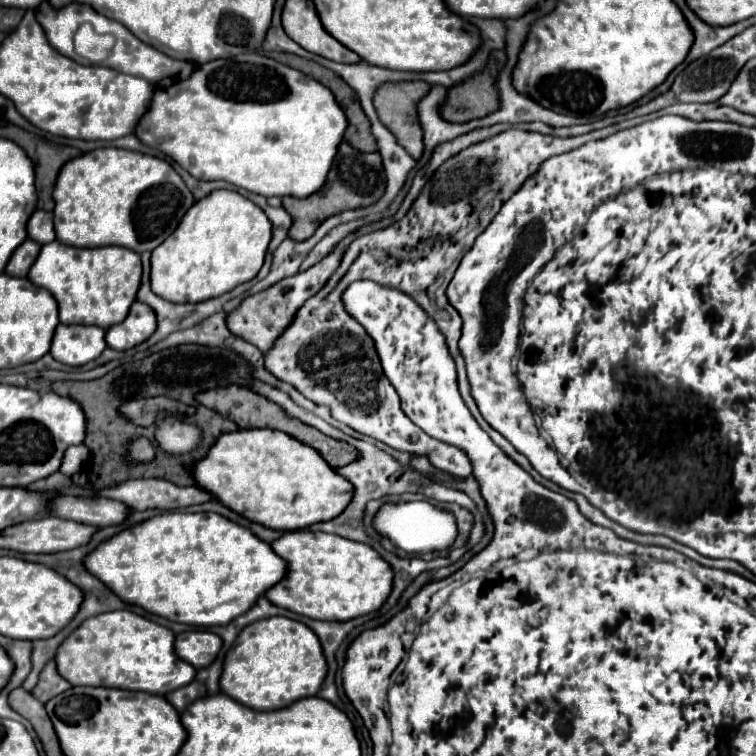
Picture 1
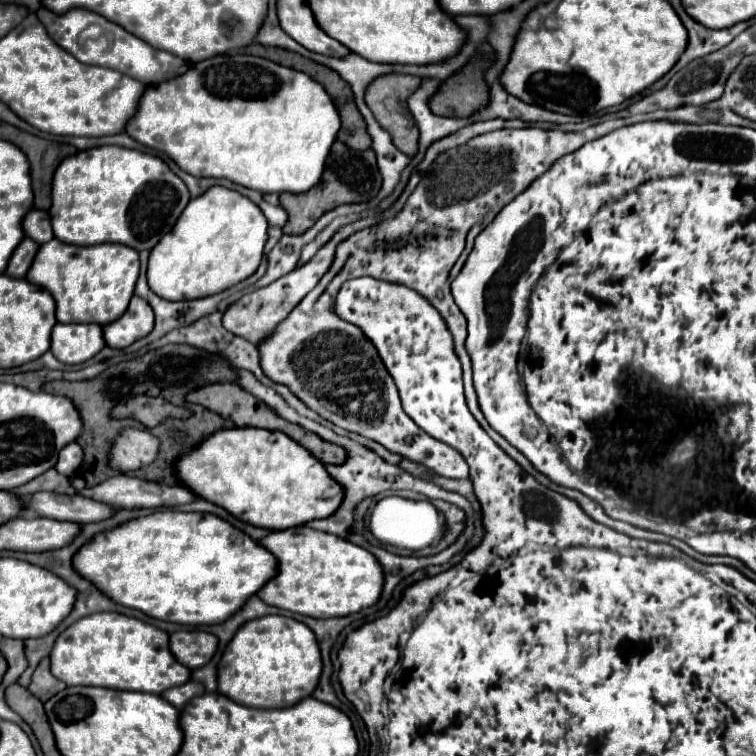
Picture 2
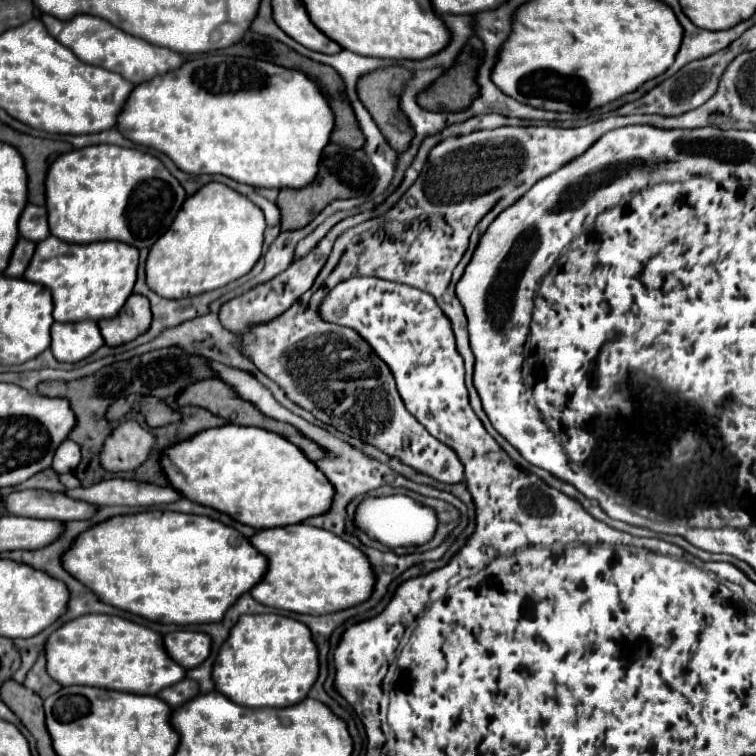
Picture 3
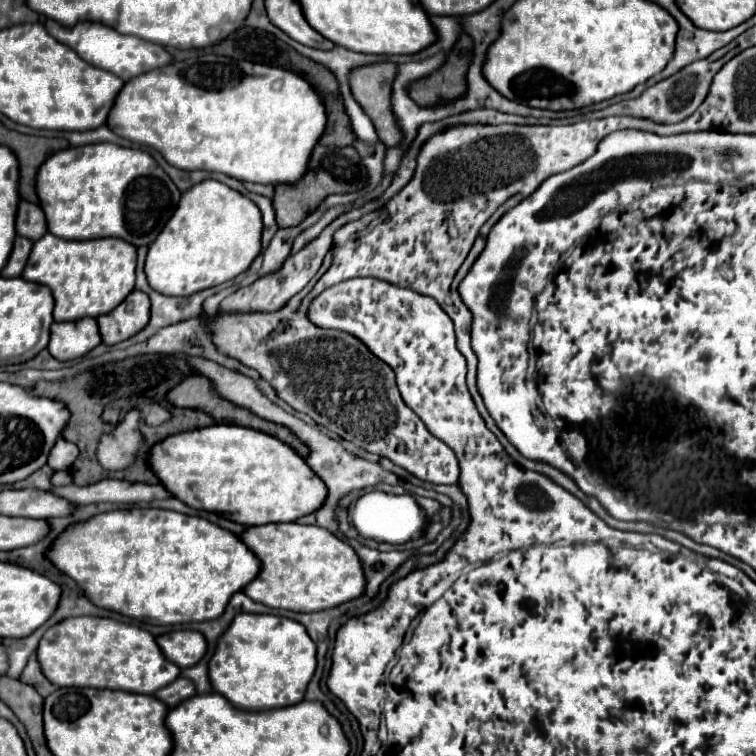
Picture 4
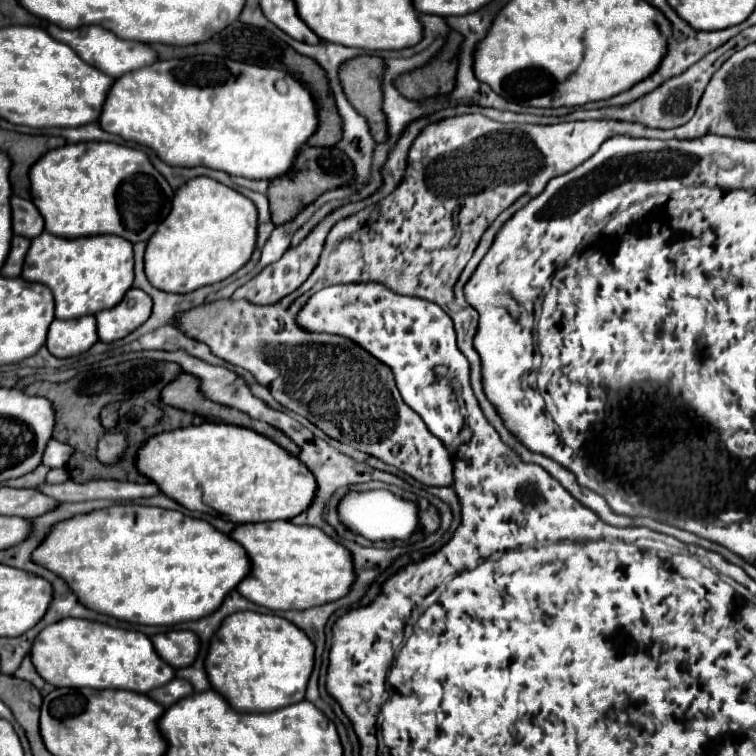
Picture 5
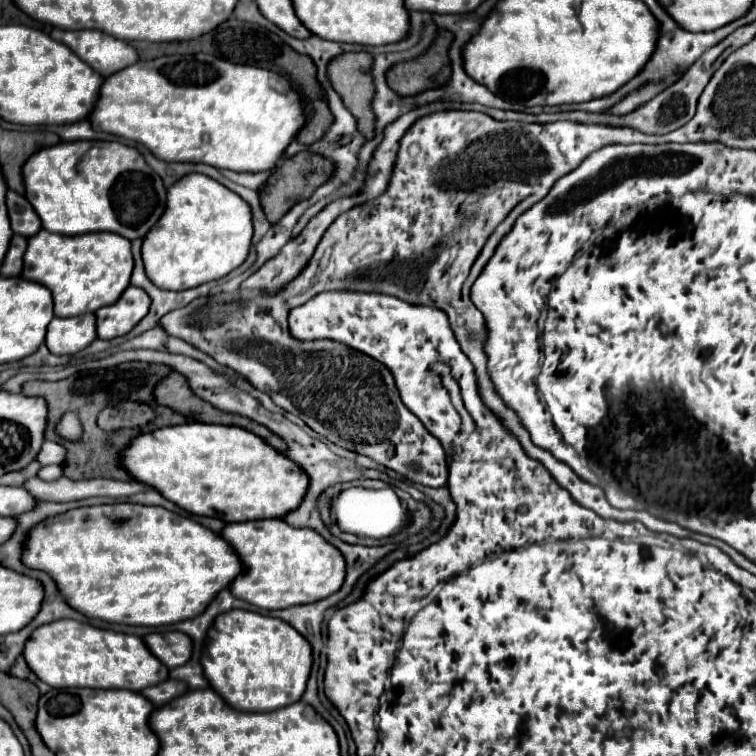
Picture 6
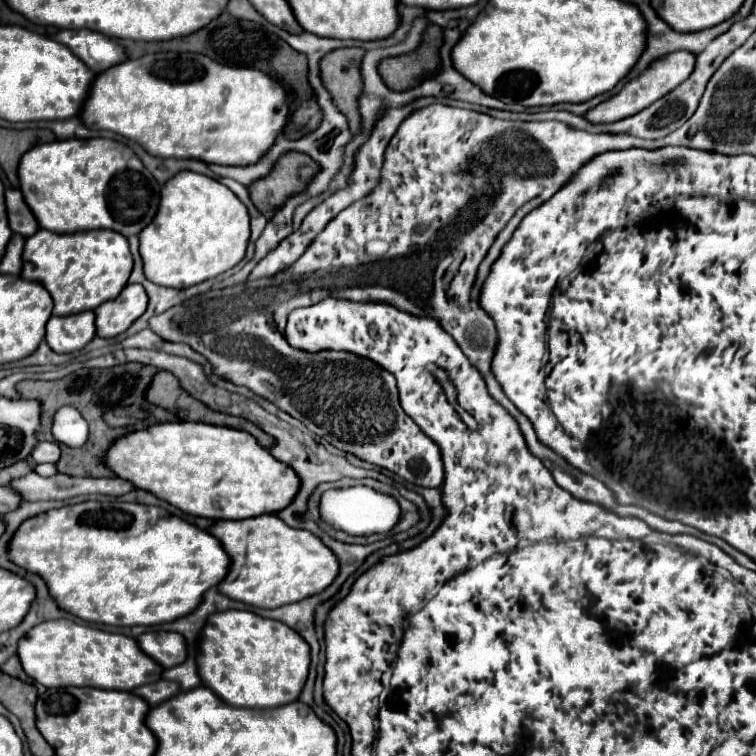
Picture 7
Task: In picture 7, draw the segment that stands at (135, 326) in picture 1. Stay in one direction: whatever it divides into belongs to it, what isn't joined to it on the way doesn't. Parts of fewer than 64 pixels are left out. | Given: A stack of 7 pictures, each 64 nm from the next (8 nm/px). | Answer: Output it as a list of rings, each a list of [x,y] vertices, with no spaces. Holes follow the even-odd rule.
[[[128,284],[120,296],[112,302],[104,302],[94,310],[96,334],[100,338],[114,338],[126,332],[134,320],[138,320],[148,306],[148,296],[140,284]]]

